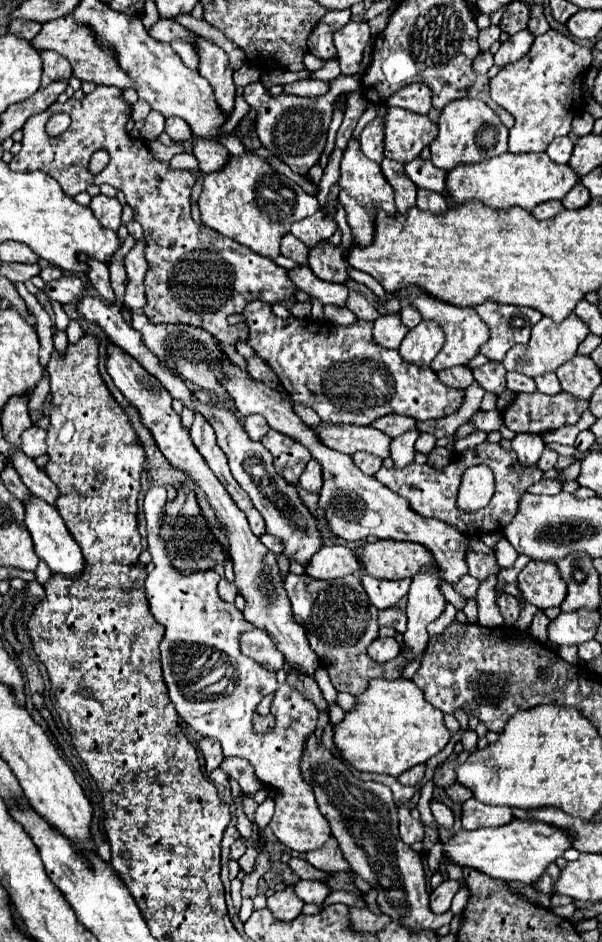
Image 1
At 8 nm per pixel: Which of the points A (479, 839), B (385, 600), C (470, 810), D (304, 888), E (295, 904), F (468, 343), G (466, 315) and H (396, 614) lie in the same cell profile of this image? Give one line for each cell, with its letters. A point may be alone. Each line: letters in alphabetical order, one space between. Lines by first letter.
A
B
C
D
E
F G
H

